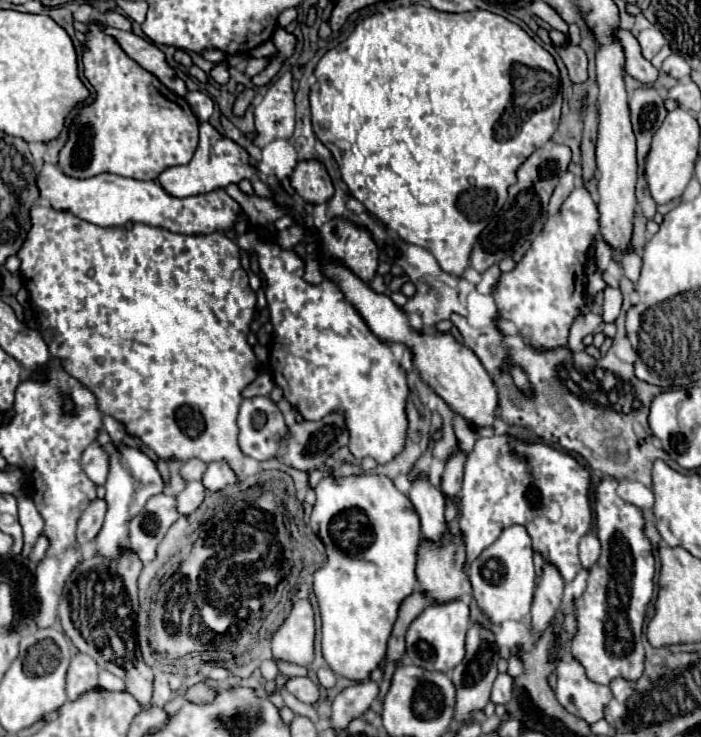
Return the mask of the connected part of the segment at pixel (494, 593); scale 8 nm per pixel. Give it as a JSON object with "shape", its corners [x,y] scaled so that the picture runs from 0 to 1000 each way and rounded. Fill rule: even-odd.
{"shape":[[[726,714],[715,727],[686,749],[686,754],[669,768],[669,787],[675,795],[675,811],[703,847],[720,841],[743,841],[757,830],[763,806],[763,773],[760,773],[760,738],[749,714]]]}

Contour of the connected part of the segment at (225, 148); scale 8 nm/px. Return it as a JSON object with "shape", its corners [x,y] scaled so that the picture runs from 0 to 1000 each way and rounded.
{"shape":[[[287,166],[284,171],[284,201],[275,212],[275,217],[264,225],[244,225],[235,233],[227,236],[224,247],[233,252],[233,258],[250,269],[267,269],[267,266],[284,266],[292,261],[304,261],[310,255],[321,255],[327,250],[341,250],[344,244],[364,242],[367,225],[358,220],[352,204],[347,204],[341,195],[335,195],[330,187],[315,185],[298,166]]]}

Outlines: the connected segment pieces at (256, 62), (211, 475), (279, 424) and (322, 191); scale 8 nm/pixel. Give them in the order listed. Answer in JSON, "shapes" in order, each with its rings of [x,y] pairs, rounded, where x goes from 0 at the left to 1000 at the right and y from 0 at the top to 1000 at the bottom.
{"shapes":[[[[358,79],[358,81],[352,84],[350,100],[352,100],[352,103],[364,103],[364,100],[369,100],[381,87],[384,87],[384,79]]],[[[310,624],[310,627],[301,627],[292,646],[290,646],[290,659],[301,668],[310,668],[310,665],[318,665],[324,657],[332,657],[338,654],[338,646],[335,640],[327,635],[327,630],[321,630],[321,624]]],[[[367,537],[347,543],[338,575],[347,616],[372,627],[398,619],[409,581],[401,556],[387,540]]],[[[455,217],[424,220],[415,236],[415,252],[441,277],[458,277],[475,266],[472,242]]]]}

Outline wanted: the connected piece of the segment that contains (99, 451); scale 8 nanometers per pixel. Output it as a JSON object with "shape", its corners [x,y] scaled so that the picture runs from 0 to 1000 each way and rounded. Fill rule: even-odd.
{"shape":[[[130,600],[118,616],[116,616],[116,635],[118,640],[141,659],[150,657],[153,651],[153,638],[155,638],[155,627],[153,627],[153,616],[147,611],[144,602]]]}

